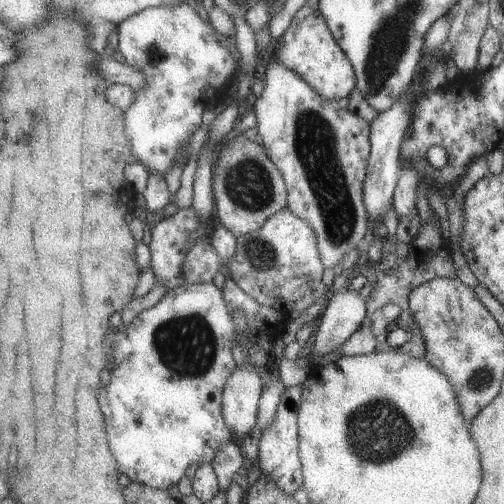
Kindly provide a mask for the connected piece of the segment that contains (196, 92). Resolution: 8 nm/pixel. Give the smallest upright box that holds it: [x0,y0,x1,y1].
[117,3,237,175]

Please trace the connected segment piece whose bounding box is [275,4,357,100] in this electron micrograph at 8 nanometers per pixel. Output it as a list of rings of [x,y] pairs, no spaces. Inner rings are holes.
[[[305,5],[291,19],[291,25],[277,39],[276,56],[287,68],[300,74],[321,96],[330,100],[341,100],[349,96],[357,86],[354,64],[339,46],[334,32],[329,28],[326,16],[320,11],[312,11],[314,6]]]

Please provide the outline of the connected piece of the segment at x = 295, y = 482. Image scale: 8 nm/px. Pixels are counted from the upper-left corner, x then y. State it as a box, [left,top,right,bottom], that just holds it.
[258,385,304,497]

